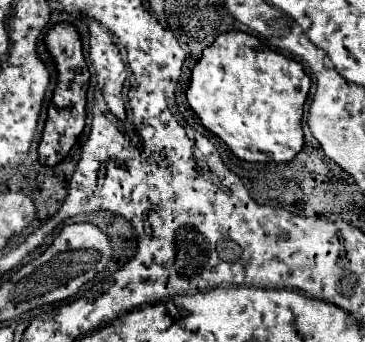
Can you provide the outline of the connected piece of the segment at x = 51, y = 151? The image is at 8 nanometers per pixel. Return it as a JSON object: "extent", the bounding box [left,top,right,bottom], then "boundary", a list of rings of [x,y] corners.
{"extent":[37,23,89,167],"boundary":[[[69,23],[51,27],[49,33],[45,35],[45,47],[57,69],[57,85],[53,91],[51,105],[47,107],[47,121],[45,121],[43,137],[41,137],[37,151],[39,151],[39,161],[43,165],[55,167],[59,161],[67,157],[69,149],[77,141],[77,135],[85,127],[85,93],[89,85],[89,69],[87,65],[83,65],[85,57],[83,57],[79,35]]]}

